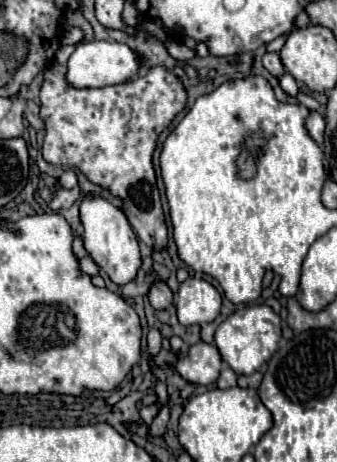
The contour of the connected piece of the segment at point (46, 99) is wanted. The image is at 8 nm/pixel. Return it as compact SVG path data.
M52 63L44 71L40 101L40 117L46 127L42 157L52 165L78 167L92 183L120 197L140 241L152 249L162 249L168 241L168 229L156 187L152 153L158 135L186 105L182 83L164 67L152 67L130 83L78 89L66 81L66 65Z

